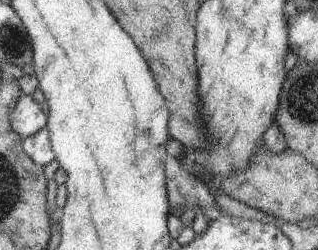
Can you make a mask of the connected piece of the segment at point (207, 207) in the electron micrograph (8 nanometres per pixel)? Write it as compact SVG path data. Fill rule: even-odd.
M168 156L164 163L166 175L167 199L171 212L195 211L197 215L205 215L207 221L217 221L224 213L217 205L213 191L209 185L191 175L179 158Z

